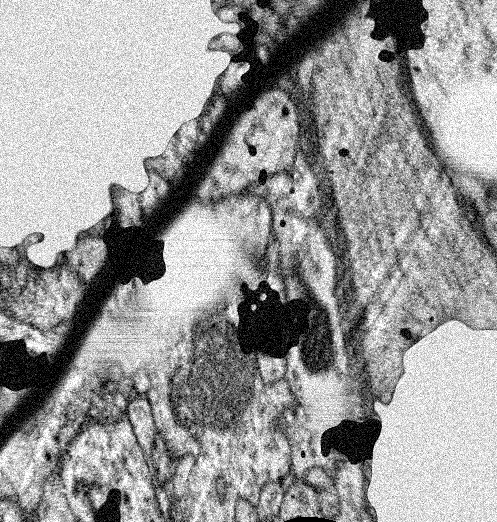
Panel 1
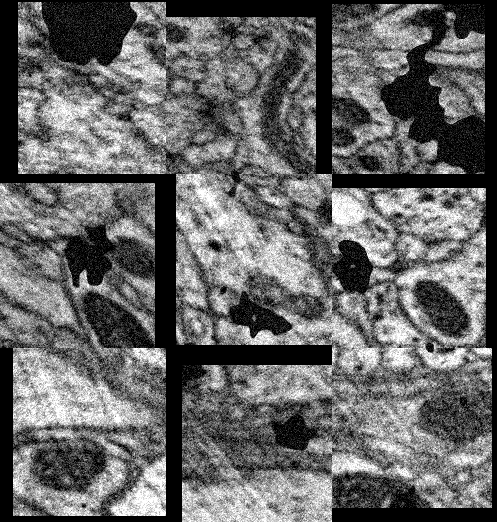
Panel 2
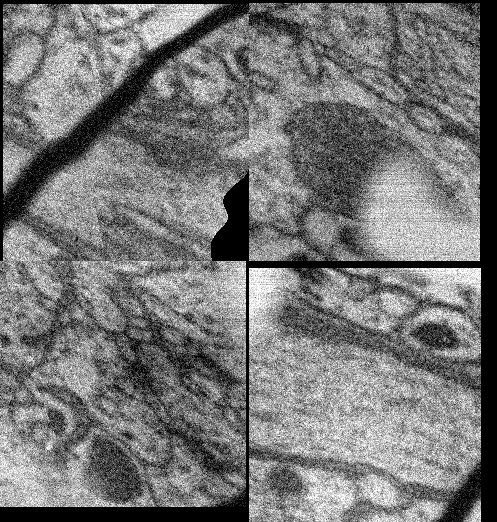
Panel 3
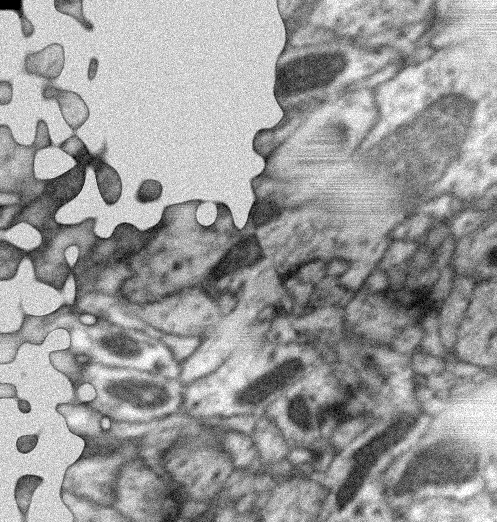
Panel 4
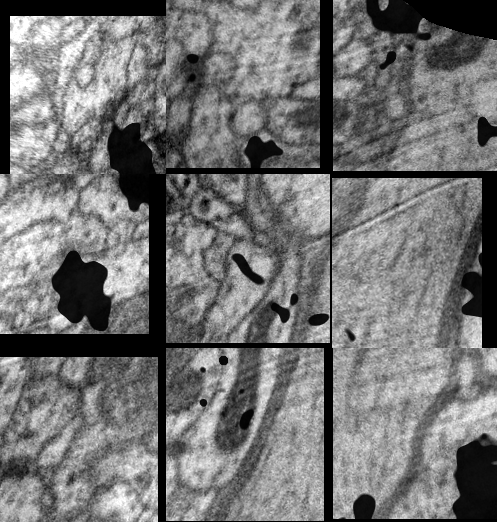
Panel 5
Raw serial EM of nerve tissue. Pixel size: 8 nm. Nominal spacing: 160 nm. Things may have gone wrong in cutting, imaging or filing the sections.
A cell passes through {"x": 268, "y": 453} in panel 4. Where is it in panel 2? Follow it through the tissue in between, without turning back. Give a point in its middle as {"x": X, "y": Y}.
{"x": 380, "y": 161}

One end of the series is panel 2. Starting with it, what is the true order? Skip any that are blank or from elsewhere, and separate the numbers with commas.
2, 4, 3, 1, 5

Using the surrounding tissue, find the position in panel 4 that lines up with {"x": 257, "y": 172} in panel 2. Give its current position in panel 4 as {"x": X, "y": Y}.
{"x": 313, "y": 296}

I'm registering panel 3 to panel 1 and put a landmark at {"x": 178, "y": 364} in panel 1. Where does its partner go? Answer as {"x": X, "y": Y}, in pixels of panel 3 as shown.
{"x": 428, "y": 158}

